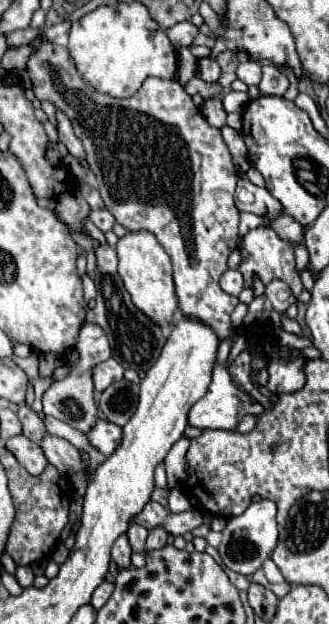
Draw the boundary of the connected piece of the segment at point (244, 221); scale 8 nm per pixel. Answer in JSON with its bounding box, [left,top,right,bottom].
[240,213,270,237]

